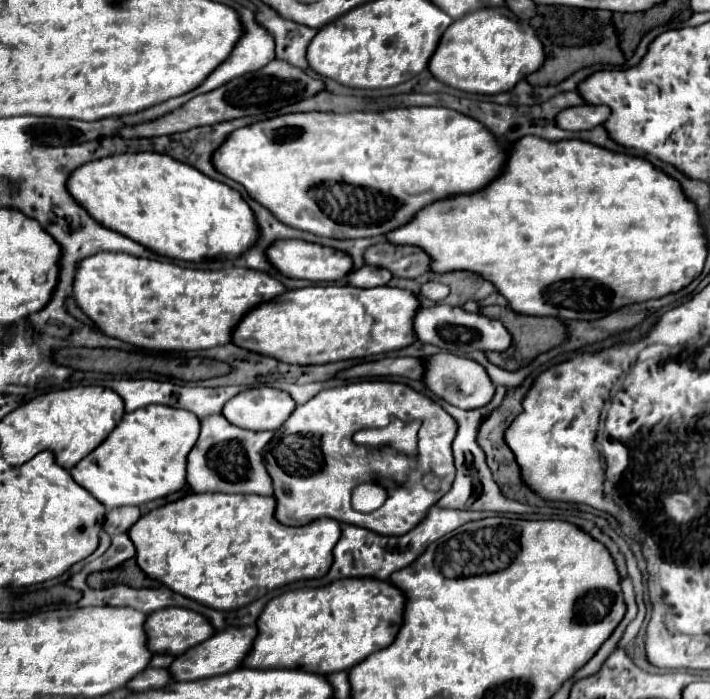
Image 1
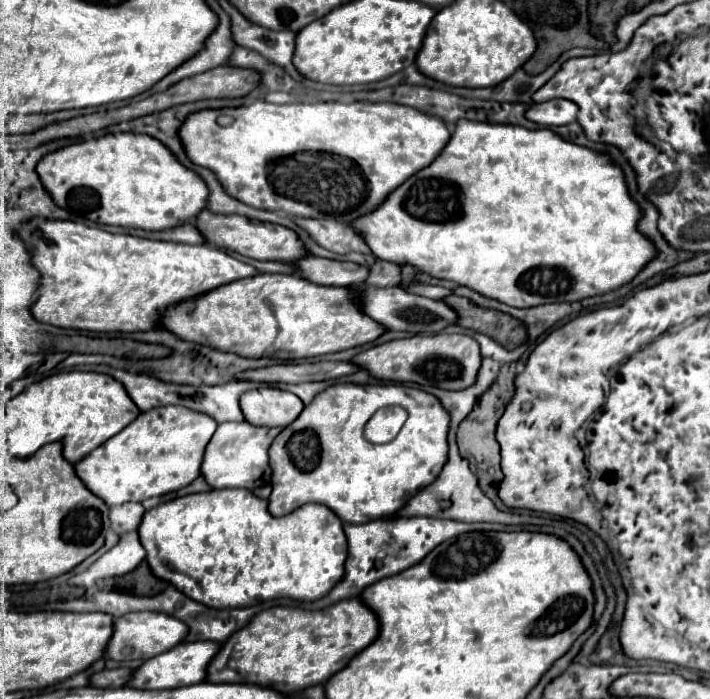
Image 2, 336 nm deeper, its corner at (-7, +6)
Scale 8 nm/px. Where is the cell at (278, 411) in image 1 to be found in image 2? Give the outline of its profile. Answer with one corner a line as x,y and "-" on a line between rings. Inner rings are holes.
262,386
242,396
240,408
250,424
284,428
298,418
304,404
298,396
292,396
292,392

